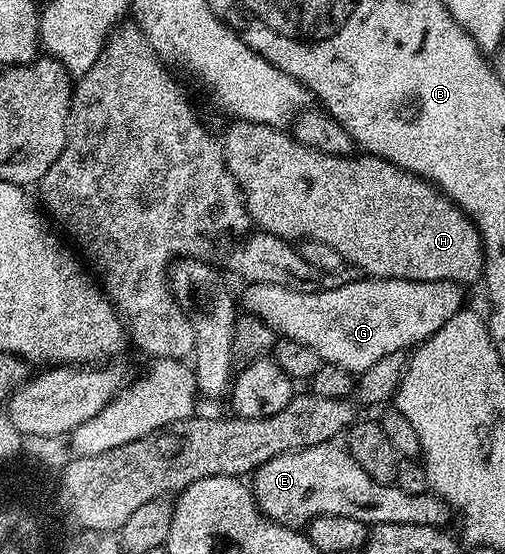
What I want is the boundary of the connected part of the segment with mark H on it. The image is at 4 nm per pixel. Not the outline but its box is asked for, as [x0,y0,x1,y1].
[222,119,484,286]

